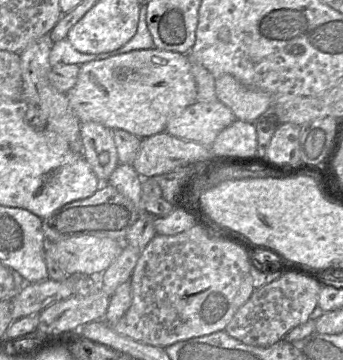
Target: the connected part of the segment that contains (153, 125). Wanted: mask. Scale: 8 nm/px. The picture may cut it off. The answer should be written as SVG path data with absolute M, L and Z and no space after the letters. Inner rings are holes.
M158 48L134 50L80 66L76 84L66 93L80 122L96 122L146 138L165 131L168 121L197 101L188 54Z

